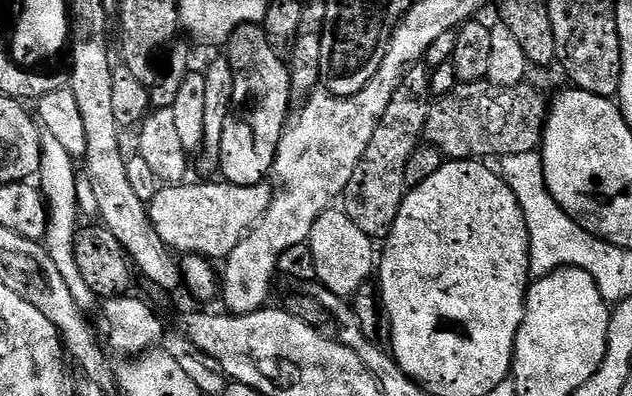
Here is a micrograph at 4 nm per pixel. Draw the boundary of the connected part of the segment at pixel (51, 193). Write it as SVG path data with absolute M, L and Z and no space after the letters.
M44 131L41 132L40 138L42 139L42 163L38 174L38 188L45 203L48 204L48 212L51 217L48 223L48 233L44 236L42 244L47 249L50 259L54 259L58 271L62 271L62 279L66 279L66 287L70 287L70 291L76 302L80 304L80 308L88 311L91 310L92 304L97 304L98 298L95 293L90 291L86 279L82 279L82 275L78 271L78 259L74 255L77 234L72 231L72 213L78 217L81 216L77 206L78 195L75 193L78 161L66 151L65 147L62 147L62 144L54 139L52 134Z

